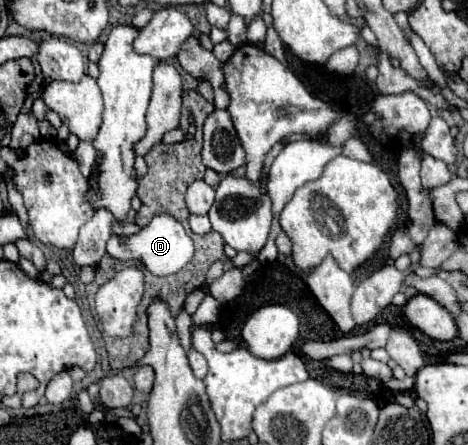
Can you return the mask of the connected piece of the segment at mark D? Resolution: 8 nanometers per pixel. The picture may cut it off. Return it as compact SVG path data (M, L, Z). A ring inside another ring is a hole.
M160 213L160 215L154 215L148 225L144 225L138 233L130 235L130 237L112 235L106 243L106 253L110 257L122 259L122 261L138 259L146 265L146 269L150 269L152 275L166 277L166 275L178 273L194 257L194 241L174 215Z

